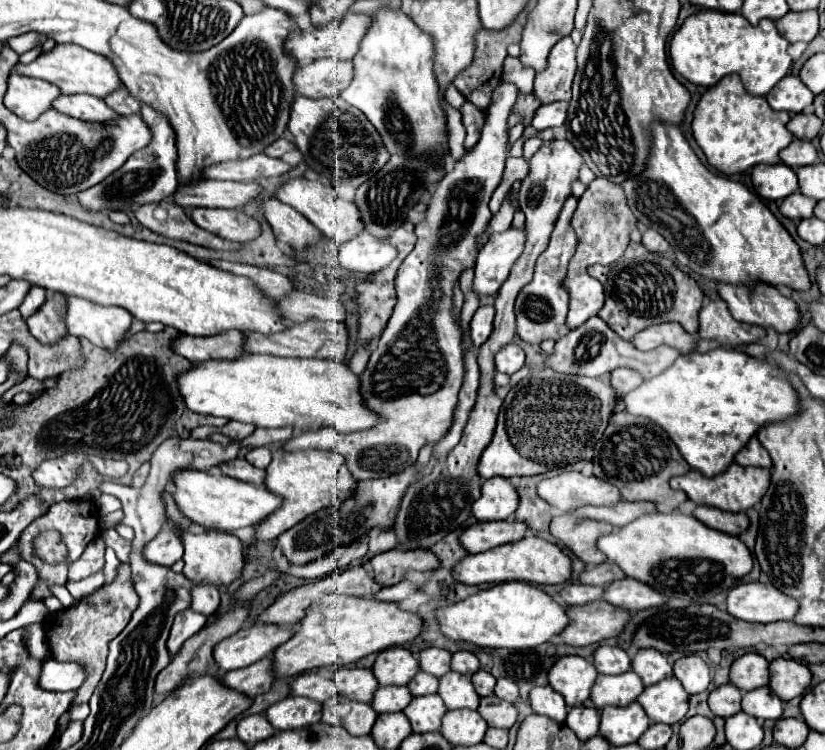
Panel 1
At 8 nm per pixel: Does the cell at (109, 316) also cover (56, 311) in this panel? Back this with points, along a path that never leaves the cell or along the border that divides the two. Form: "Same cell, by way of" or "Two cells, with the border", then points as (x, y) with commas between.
Two cells, with the border (66, 297), (66, 325), (68, 329), (68, 334)

